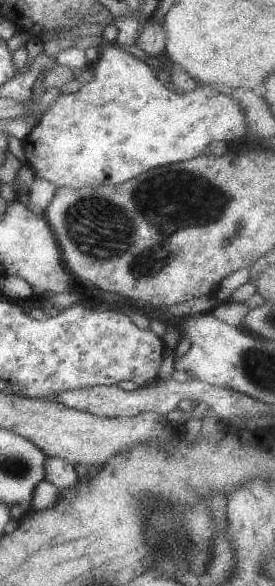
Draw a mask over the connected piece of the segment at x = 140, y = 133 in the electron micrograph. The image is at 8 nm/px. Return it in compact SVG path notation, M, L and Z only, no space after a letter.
M103 41L97 51L99 59L90 67L93 81L77 92L61 93L38 125L22 139L27 164L36 178L71 189L117 185L147 170L207 155L207 145L215 141L245 135L248 123L243 107L212 85L198 84L189 93L171 91L157 78L156 70L115 42Z

